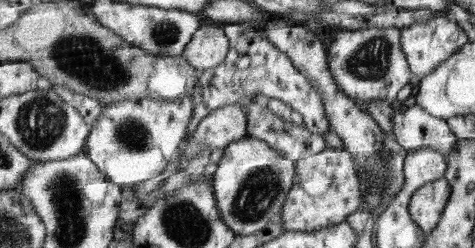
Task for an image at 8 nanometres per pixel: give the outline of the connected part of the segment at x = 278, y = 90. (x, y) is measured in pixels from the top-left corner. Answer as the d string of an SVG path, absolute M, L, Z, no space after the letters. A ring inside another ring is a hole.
M250 23L223 24L222 27L231 41L230 53L220 65L201 72L201 77L198 79L196 90L193 93L194 118L188 126L188 136L194 135L200 121L208 117L214 110L236 104L252 94L274 97L290 104L303 115L304 125L312 133L320 133L323 136L328 131L332 131L328 110L324 104L324 96L314 88L314 84L308 80L308 77L292 63L290 57L268 39L263 28ZM240 55L248 55L251 58L251 63L245 70L238 69L238 65L236 65Z

